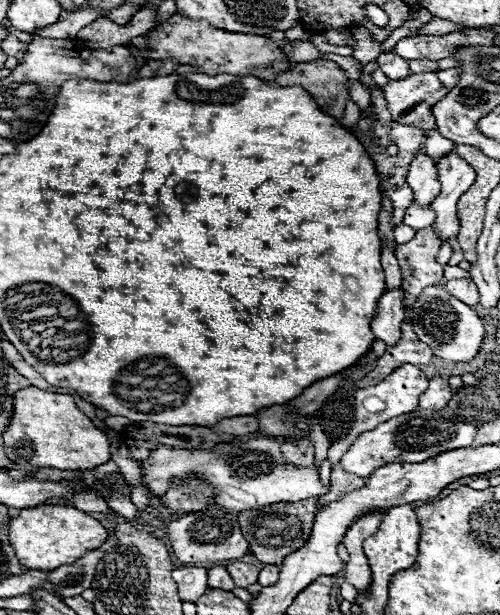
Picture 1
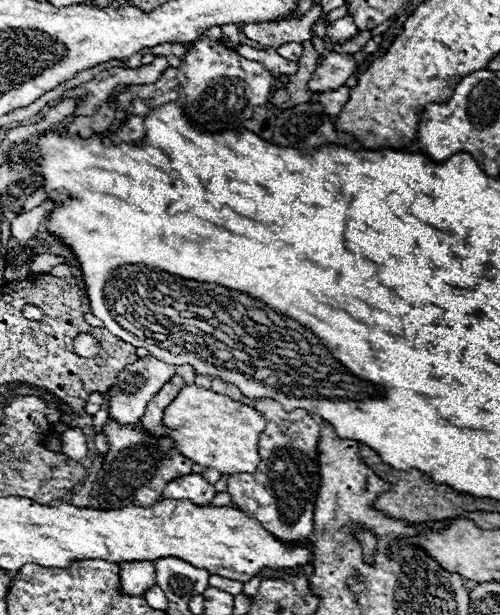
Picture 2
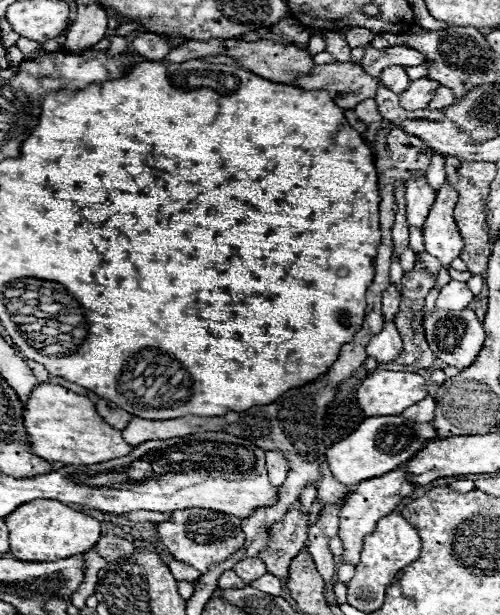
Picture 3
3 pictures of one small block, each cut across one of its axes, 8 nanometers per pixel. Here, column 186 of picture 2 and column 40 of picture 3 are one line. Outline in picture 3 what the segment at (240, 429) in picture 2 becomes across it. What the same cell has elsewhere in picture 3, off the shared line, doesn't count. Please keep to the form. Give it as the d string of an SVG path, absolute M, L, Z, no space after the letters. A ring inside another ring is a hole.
M40 384L22 408L30 452L48 462L62 462L64 466L100 464L132 452L132 446L122 440L122 434L98 416L94 404L72 390L56 384Z

